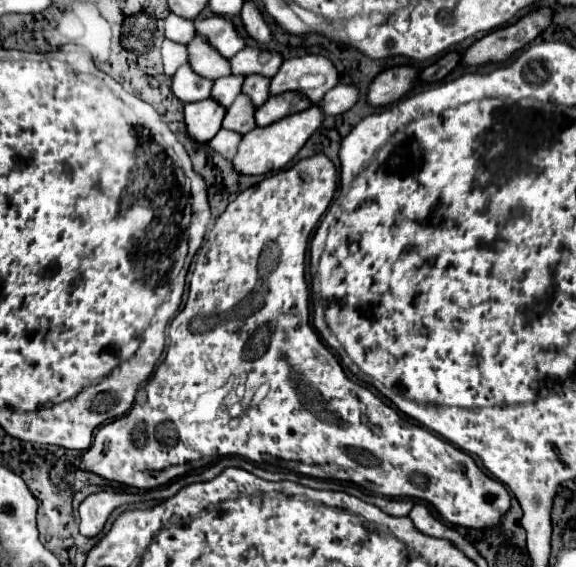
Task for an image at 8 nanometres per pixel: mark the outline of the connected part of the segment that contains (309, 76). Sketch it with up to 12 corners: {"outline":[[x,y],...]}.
{"outline":[[309,54],[285,60],[269,94],[299,92],[311,104],[337,82],[333,64]]}

